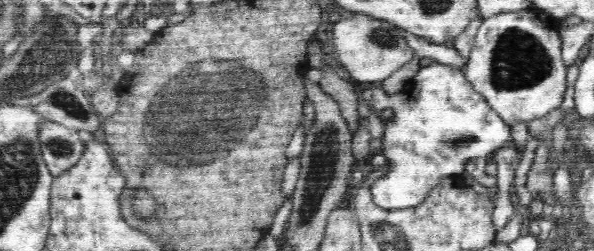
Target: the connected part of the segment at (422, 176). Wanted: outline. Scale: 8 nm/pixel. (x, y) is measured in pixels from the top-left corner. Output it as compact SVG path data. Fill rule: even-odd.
M433 62L432 65L426 65L426 67L420 68L416 75L405 83L404 89L402 89L400 93L396 93L396 95L390 95L390 97L388 97L388 95L386 95L386 91L384 91L382 87L380 88L379 85L373 85L371 88L364 89L362 91L361 99L363 103L369 105L371 107L370 109L374 109L374 111L382 111L382 109L386 109L386 107L394 109L394 119L386 123L386 133L382 136L383 146L379 151L382 153L382 156L384 156L387 167L381 177L375 181L370 191L373 197L373 202L378 205L378 207L383 207L384 209L404 209L419 206L422 201L424 201L424 197L428 195L428 191L430 191L430 189L436 189L436 186L440 185L440 183L444 181L442 177L446 177L446 175L454 175L454 173L456 173L456 175L460 175L460 173L464 171L464 165L466 165L470 159L486 157L486 155L490 155L490 153L494 154L496 150L506 146L508 141L511 139L510 124L508 124L502 116L495 112L494 108L492 108L486 98L484 98L484 95L480 95L478 91L475 91L475 88L472 86L470 80L466 78L466 74L463 69L452 65L444 65Z

